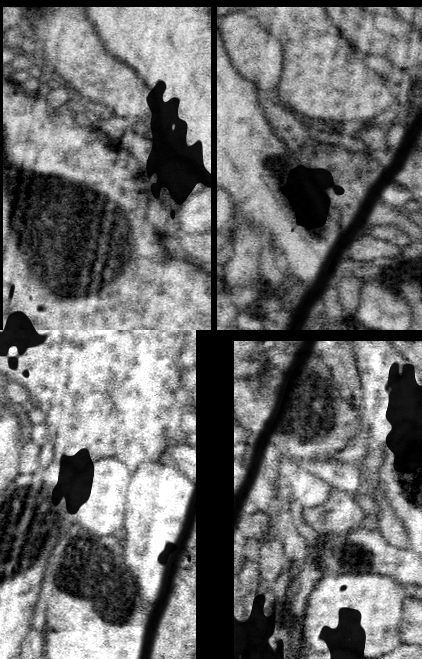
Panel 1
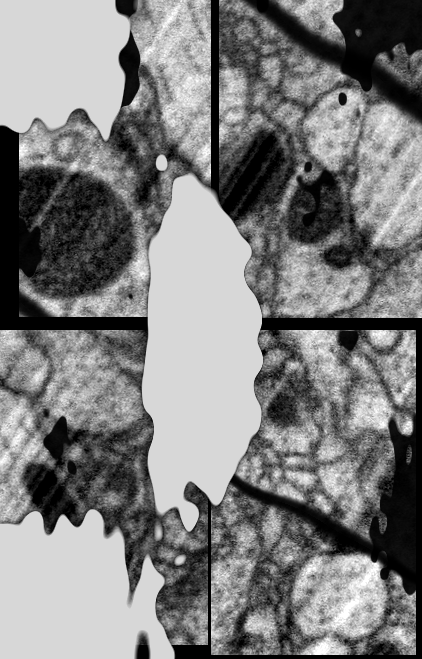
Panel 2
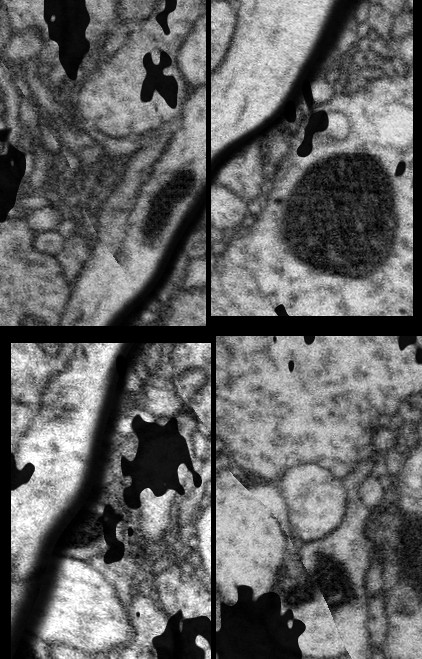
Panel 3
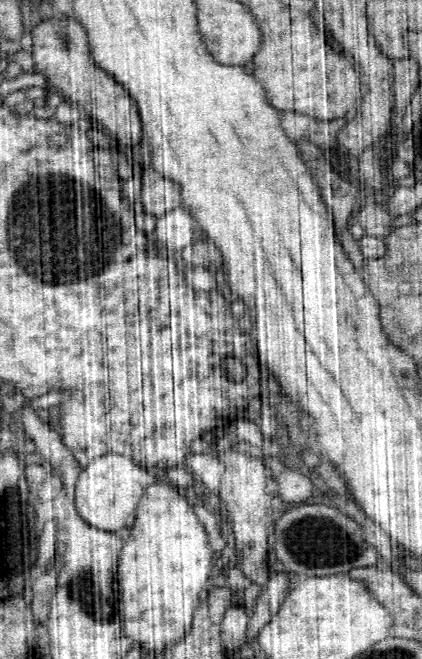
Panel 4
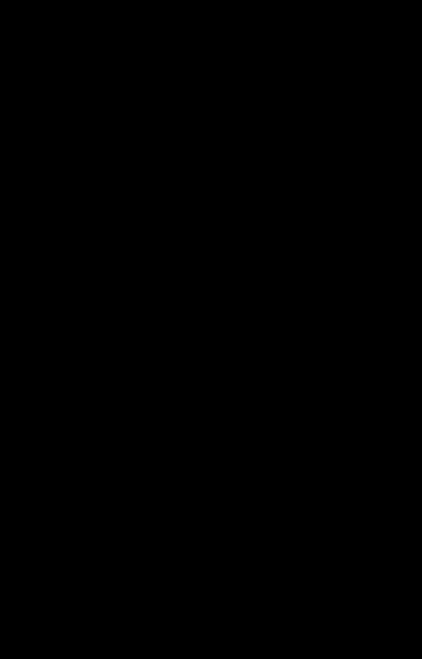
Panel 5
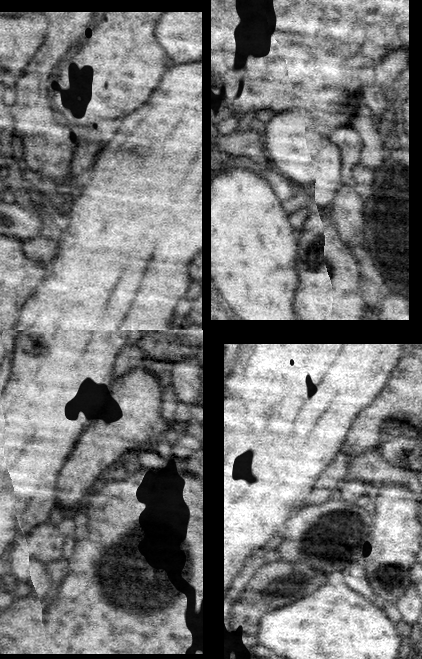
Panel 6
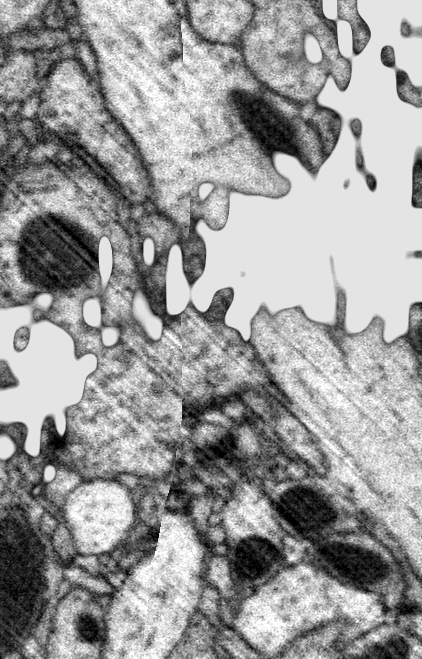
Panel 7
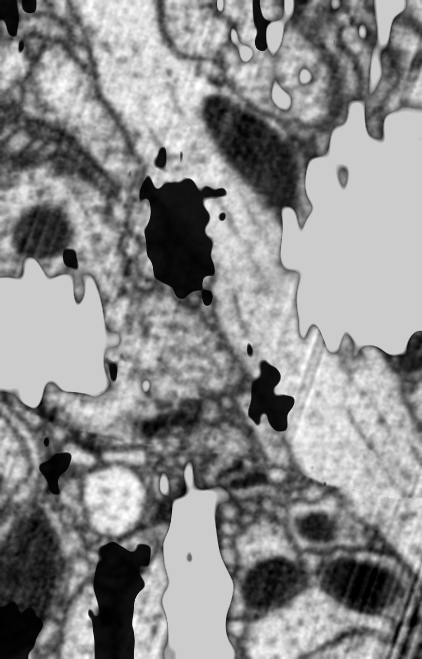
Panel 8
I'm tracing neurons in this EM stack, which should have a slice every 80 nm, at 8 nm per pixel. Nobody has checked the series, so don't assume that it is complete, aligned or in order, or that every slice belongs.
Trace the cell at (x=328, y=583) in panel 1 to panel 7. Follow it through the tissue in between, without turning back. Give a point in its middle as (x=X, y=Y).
(x=301, y=601)

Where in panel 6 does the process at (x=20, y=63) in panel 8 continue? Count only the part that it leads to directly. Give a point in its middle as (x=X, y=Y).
(x=186, y=373)

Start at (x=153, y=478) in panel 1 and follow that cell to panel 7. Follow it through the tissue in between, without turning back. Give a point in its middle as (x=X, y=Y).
(x=156, y=585)

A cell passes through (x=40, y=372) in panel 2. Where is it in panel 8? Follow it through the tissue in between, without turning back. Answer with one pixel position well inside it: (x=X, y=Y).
(x=195, y=30)

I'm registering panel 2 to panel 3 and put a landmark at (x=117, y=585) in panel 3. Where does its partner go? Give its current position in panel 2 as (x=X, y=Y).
(x=288, y=575)

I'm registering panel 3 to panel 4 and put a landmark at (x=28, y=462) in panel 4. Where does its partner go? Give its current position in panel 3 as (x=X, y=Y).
(x=396, y=474)

